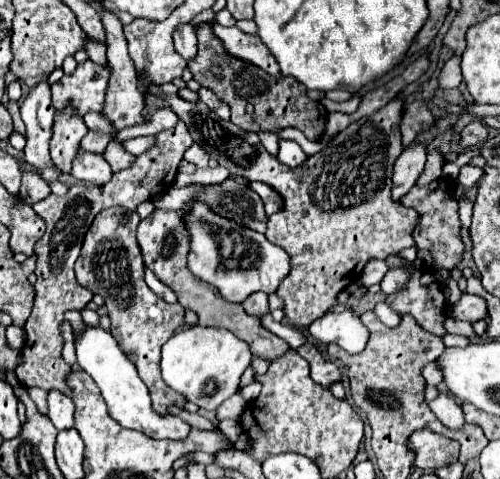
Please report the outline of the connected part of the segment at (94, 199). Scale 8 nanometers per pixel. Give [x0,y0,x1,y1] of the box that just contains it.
[16,120,192,396]

